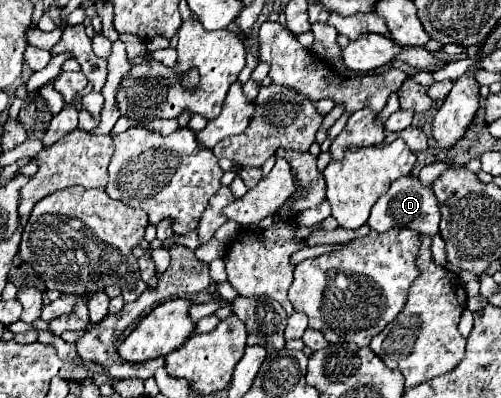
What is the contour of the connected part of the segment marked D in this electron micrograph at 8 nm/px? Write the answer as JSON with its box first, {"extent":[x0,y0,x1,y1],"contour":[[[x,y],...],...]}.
{"extent":[368,175,440,237],"contour":[[[406,175],[402,179],[396,179],[390,189],[378,199],[378,203],[374,205],[368,225],[370,229],[382,233],[388,231],[390,227],[410,227],[418,233],[430,235],[434,237],[438,233],[438,223],[440,223],[440,211],[438,211],[438,201],[434,197],[432,187],[426,187],[420,183],[418,177]]]}

